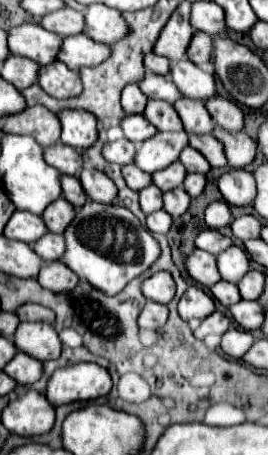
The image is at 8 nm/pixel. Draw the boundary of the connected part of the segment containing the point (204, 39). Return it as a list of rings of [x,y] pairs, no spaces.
[[[194,31],[192,35],[192,41],[186,49],[186,55],[192,63],[200,65],[200,63],[208,63],[210,61],[210,51],[212,51],[212,39],[208,33],[200,33],[200,31]]]

